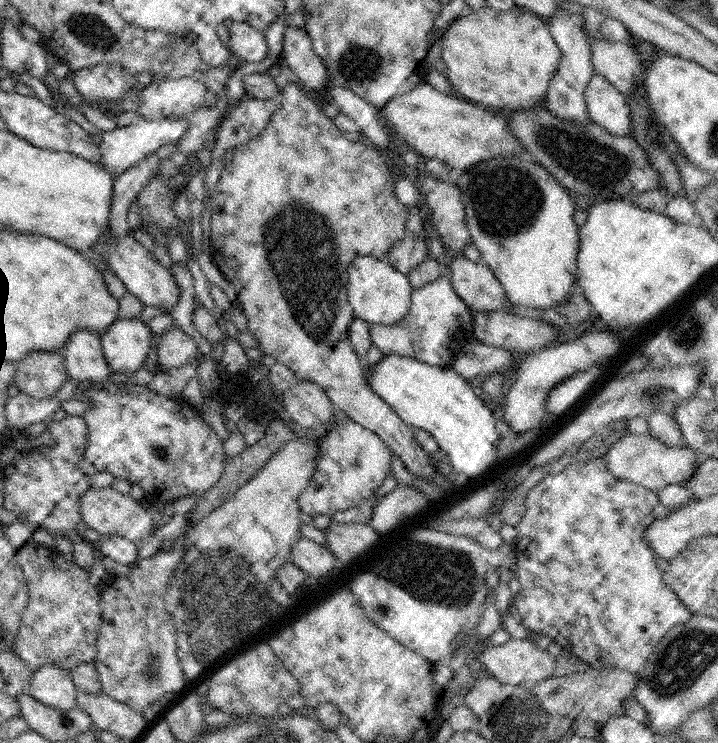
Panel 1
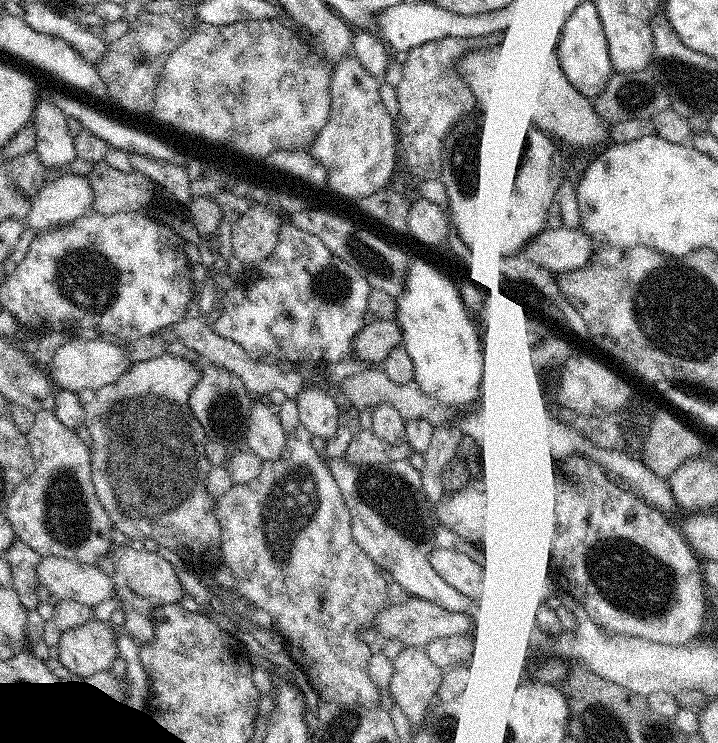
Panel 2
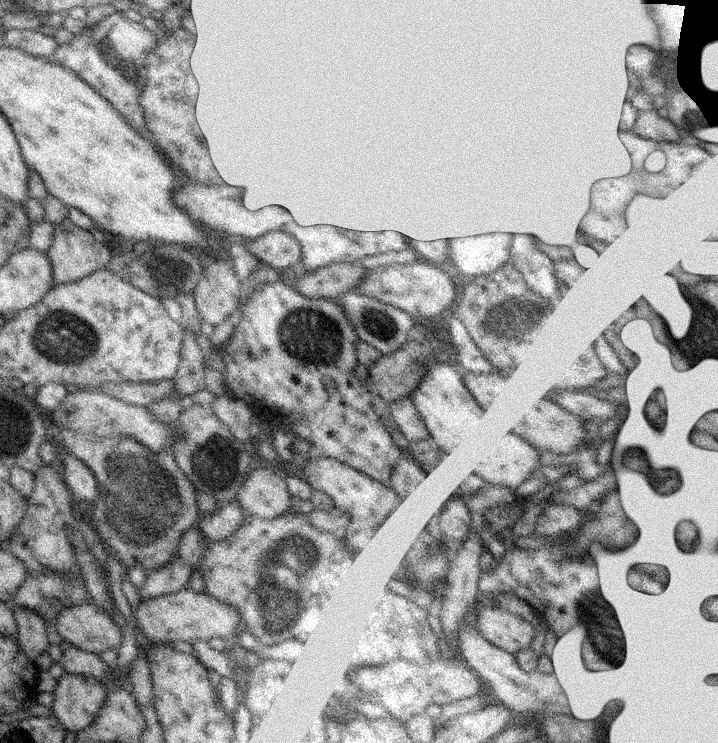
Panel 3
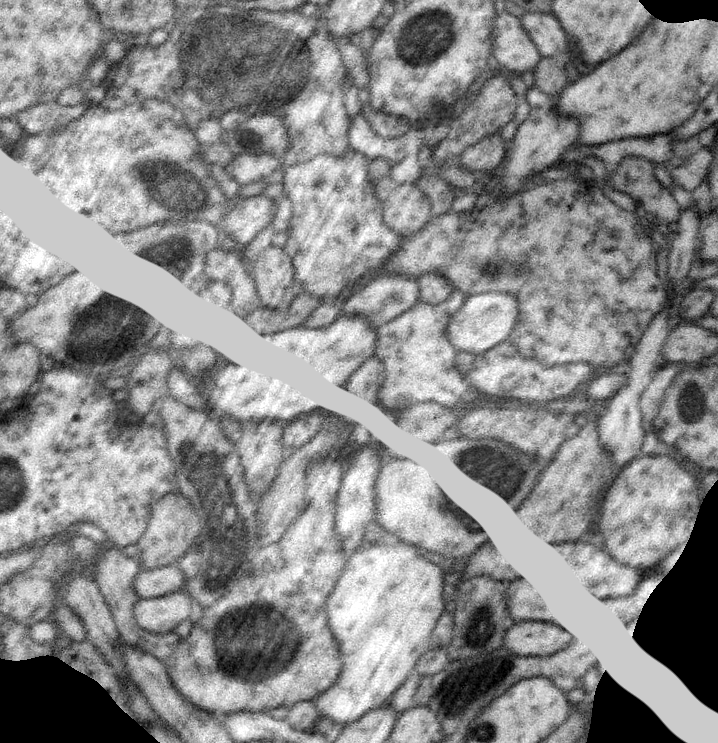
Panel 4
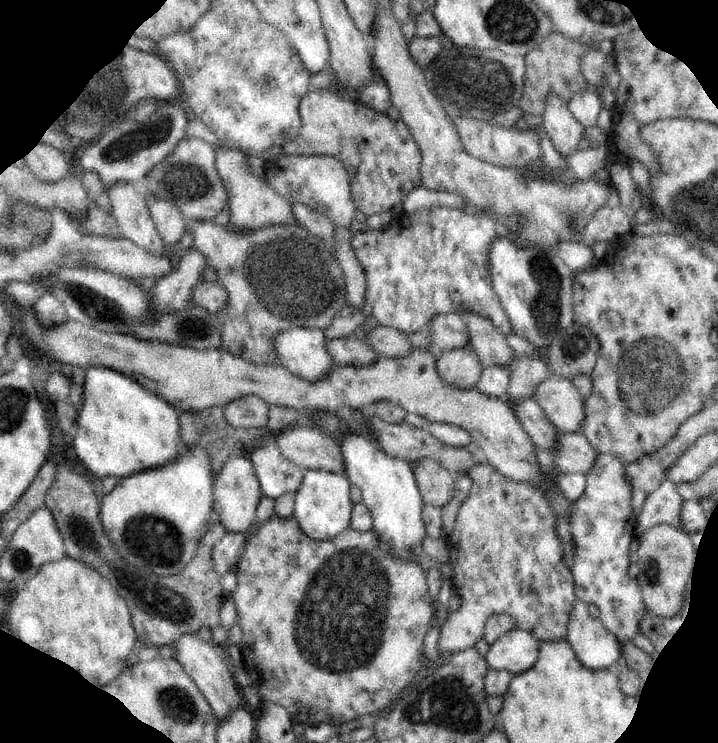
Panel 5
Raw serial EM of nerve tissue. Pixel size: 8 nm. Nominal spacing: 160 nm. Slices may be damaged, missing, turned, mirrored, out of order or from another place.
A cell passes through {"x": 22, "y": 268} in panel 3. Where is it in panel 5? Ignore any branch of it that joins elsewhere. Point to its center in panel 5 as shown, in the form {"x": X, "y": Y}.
{"x": 516, "y": 651}

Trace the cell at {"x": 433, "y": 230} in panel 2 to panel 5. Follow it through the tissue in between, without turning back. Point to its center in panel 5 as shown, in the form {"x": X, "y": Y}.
{"x": 237, "y": 492}

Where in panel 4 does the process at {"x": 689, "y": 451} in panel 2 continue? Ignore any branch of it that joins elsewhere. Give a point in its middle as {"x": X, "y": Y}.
{"x": 115, "y": 572}

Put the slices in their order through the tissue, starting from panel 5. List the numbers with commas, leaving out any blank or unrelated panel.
5, 1, 4, 2, 3

